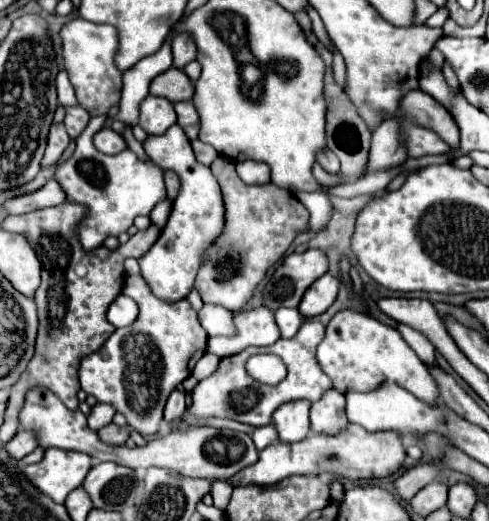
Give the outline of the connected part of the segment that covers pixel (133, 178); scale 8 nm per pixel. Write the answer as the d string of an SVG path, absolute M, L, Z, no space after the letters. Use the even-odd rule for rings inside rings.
M107 115L91 117L85 131L77 137L77 147L73 155L55 167L55 179L61 183L61 189L67 195L69 203L85 205L87 213L77 223L75 231L79 243L85 251L93 251L103 245L107 237L119 237L125 233L137 215L149 215L151 209L165 199L163 171L149 163L141 163L131 149L125 149L117 155L105 155L93 147L93 133L103 129Z

